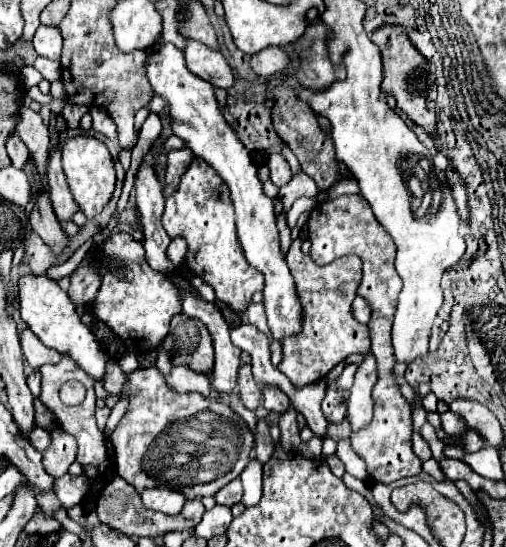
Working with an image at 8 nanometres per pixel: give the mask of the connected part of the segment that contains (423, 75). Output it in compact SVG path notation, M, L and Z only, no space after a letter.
M382 25L374 33L370 33L370 39L378 45L384 61L384 81L382 81L382 91L390 93L398 101L398 109L410 117L414 123L418 123L424 131L434 133L434 123L436 123L436 113L434 113L434 101L430 95L434 95L434 83L428 75L428 63L418 55L418 49L410 43L404 27L400 25Z

